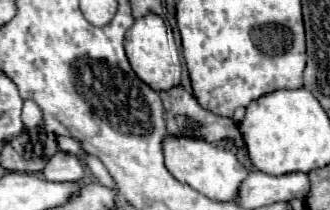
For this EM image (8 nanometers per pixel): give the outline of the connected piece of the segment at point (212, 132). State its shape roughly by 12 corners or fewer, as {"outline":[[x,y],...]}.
{"outline":[[181,86],[161,92],[167,134],[241,144],[231,118],[215,116]]}

